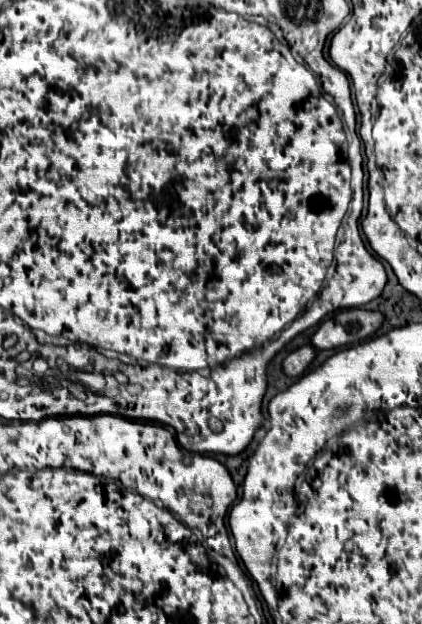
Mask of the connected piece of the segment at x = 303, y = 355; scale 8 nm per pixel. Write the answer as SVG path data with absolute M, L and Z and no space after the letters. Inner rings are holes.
M303 346L303 348L295 350L295 352L291 352L283 360L285 376L301 376L305 372L305 368L311 364L313 358L315 358L315 348L313 346Z

